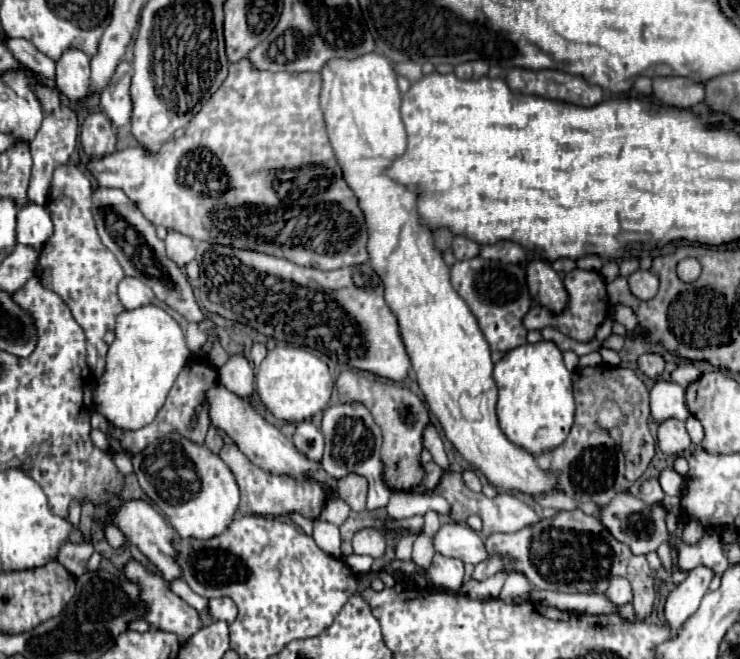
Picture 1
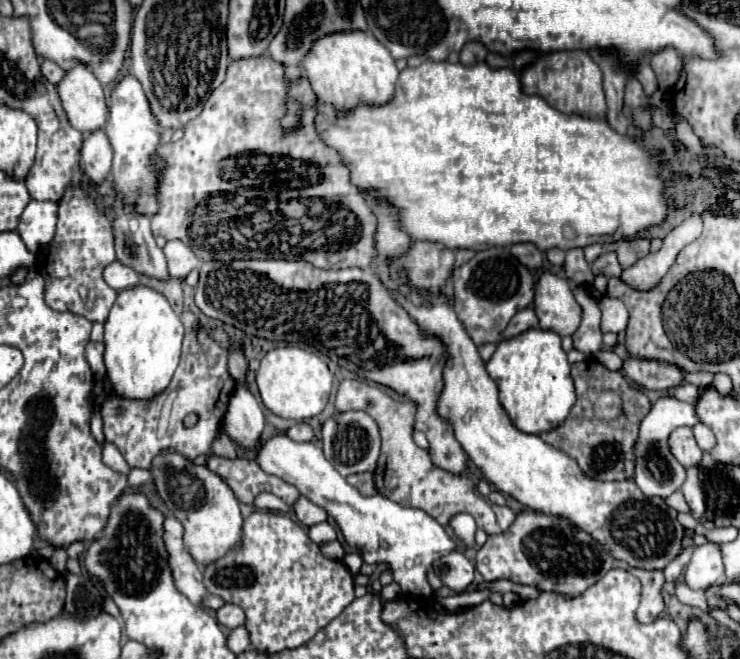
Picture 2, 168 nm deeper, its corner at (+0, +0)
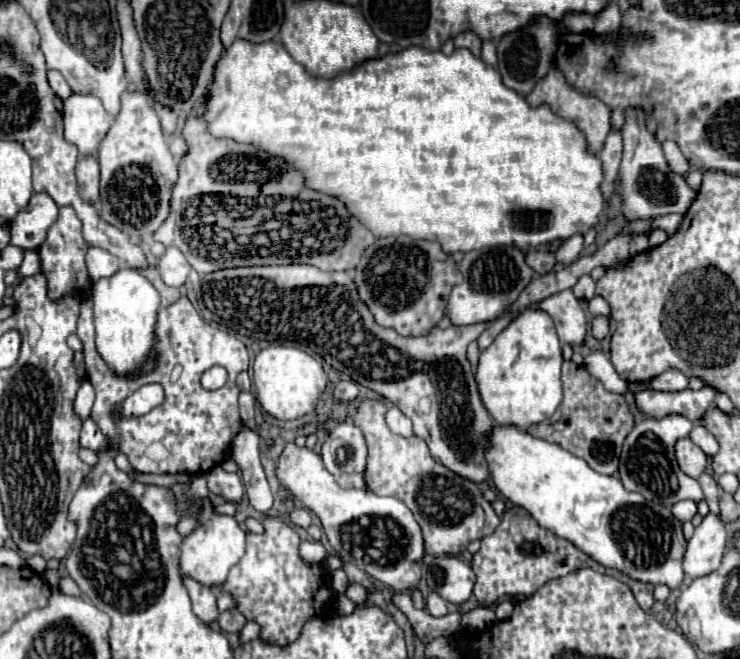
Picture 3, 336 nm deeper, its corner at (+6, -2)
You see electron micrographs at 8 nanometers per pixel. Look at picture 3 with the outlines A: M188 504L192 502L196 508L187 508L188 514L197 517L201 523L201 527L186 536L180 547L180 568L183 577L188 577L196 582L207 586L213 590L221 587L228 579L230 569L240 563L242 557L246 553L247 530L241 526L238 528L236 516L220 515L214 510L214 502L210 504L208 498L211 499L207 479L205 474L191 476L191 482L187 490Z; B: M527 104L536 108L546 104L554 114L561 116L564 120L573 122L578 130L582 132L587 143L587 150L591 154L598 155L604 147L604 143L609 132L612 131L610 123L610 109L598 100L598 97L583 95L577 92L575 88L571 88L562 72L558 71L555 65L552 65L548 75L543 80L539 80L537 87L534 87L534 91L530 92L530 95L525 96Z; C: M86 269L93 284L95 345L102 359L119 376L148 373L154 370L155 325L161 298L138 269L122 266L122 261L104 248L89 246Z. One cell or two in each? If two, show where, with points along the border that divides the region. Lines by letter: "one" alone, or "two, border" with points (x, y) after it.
A: one
B: one
C: two, border (122, 266), (111, 275), (101, 277), (94, 282)

